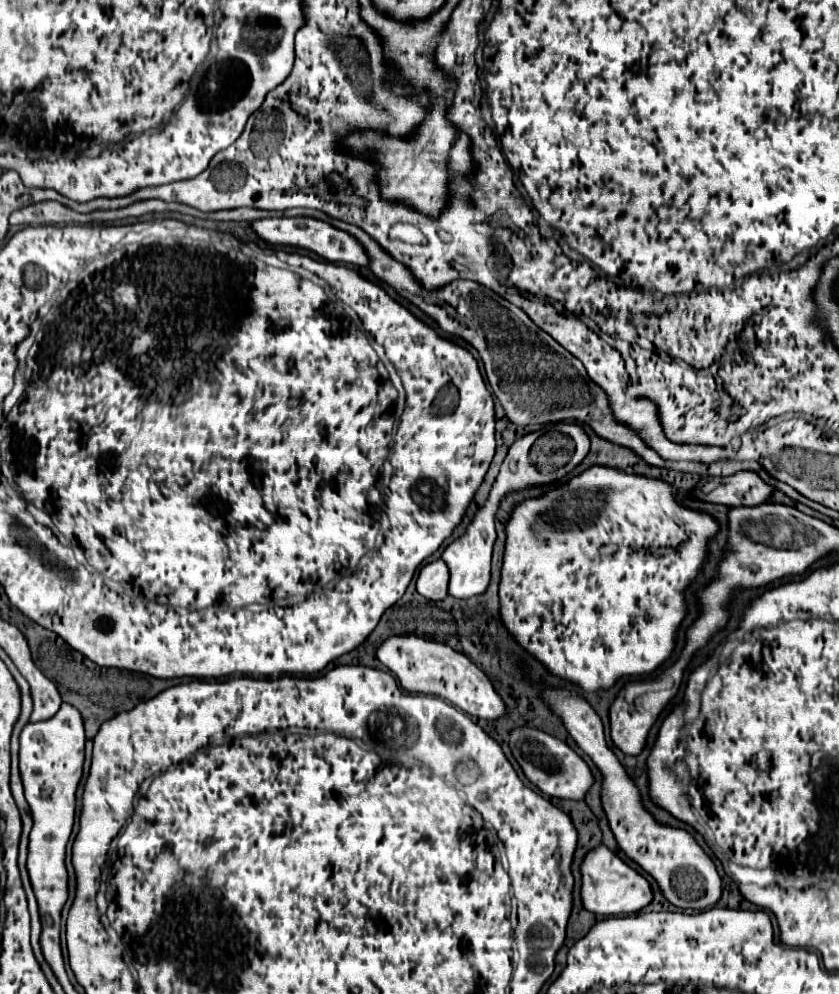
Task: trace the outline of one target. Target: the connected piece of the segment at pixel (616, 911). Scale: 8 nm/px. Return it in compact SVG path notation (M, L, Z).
M596 846L588 850L588 854L580 864L580 876L582 876L582 888L580 888L582 906L588 912L604 914L604 916L636 914L652 902L652 890L646 878L640 876L634 868L630 868L626 862L622 862L606 846Z

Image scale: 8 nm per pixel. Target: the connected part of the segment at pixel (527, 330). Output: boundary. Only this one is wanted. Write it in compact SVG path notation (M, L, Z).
M296 208L296 216L312 216L318 220L328 222L330 226L336 226L344 230L346 234L354 236L362 246L368 256L368 268L372 274L382 280L384 284L392 286L396 294L402 298L410 300L414 306L418 306L424 314L428 314L444 332L458 336L466 340L470 346L474 346L484 362L484 370L488 376L488 384L502 404L506 418L512 424L518 426L540 426L540 424L550 424L550 422L578 422L578 424L588 424L600 438L610 440L612 444L626 446L634 454L638 454L644 462L656 468L668 468L668 470L678 470L678 472L692 472L692 474L710 474L710 476L732 476L740 470L750 470L756 472L768 486L774 490L784 492L784 484L772 478L770 474L764 474L764 468L758 462L716 462L716 464L696 464L696 462L670 462L660 458L654 450L650 450L630 428L618 424L612 418L612 410L608 406L608 396L596 386L580 360L576 360L568 350L564 350L550 334L540 330L520 308L512 306L508 300L500 298L496 292L470 282L470 280L456 280L444 290L420 290L416 282L412 282L412 274L400 266L400 262L392 262L368 234L364 234L360 228L334 220L328 214L320 210L310 210L310 208Z

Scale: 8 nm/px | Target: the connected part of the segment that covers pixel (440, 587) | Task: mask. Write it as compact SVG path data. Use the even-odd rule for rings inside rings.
M442 560L426 564L416 580L416 592L430 602L444 600L448 594L448 568Z

